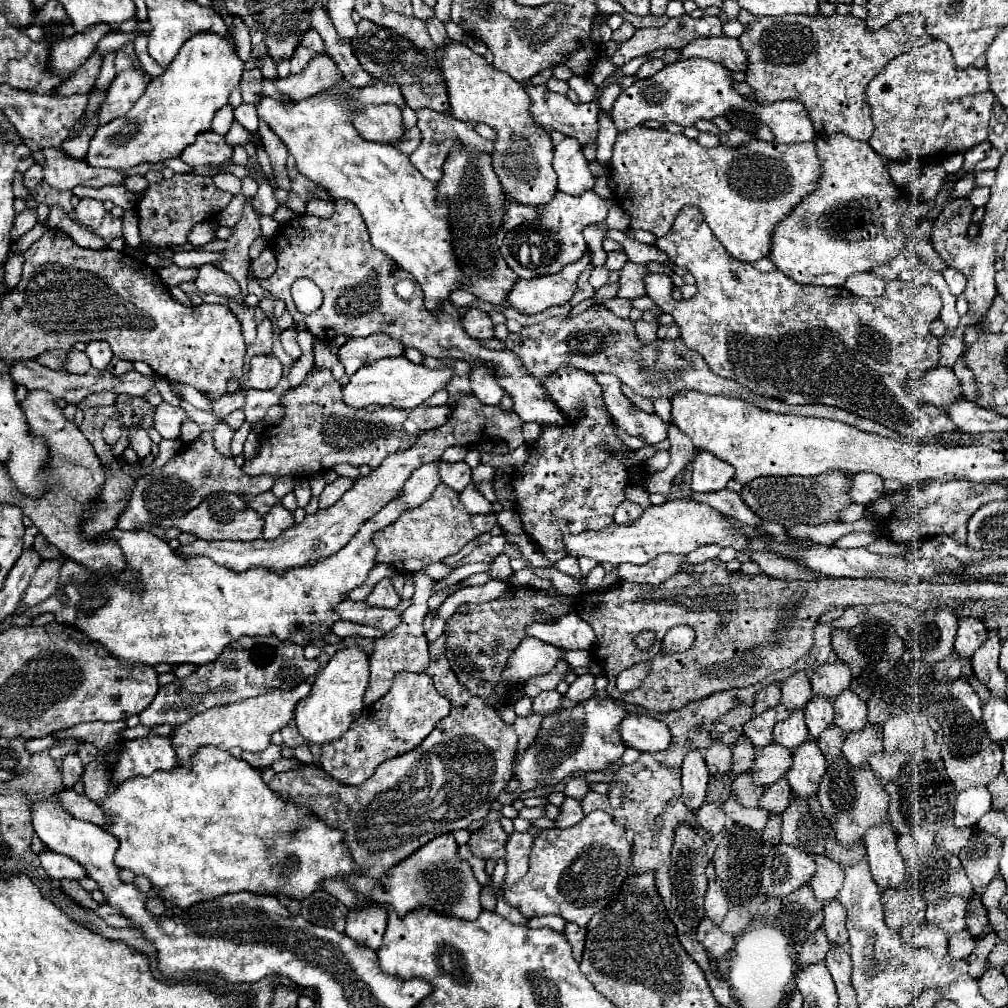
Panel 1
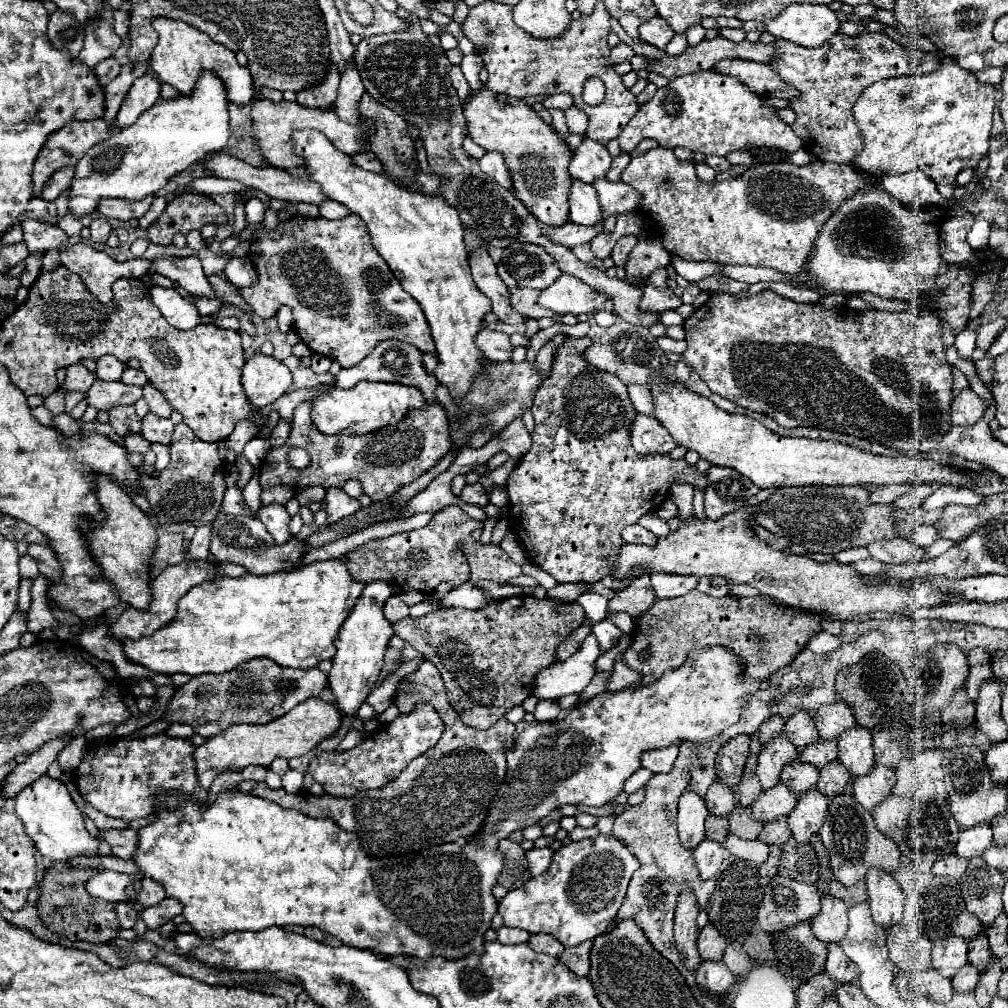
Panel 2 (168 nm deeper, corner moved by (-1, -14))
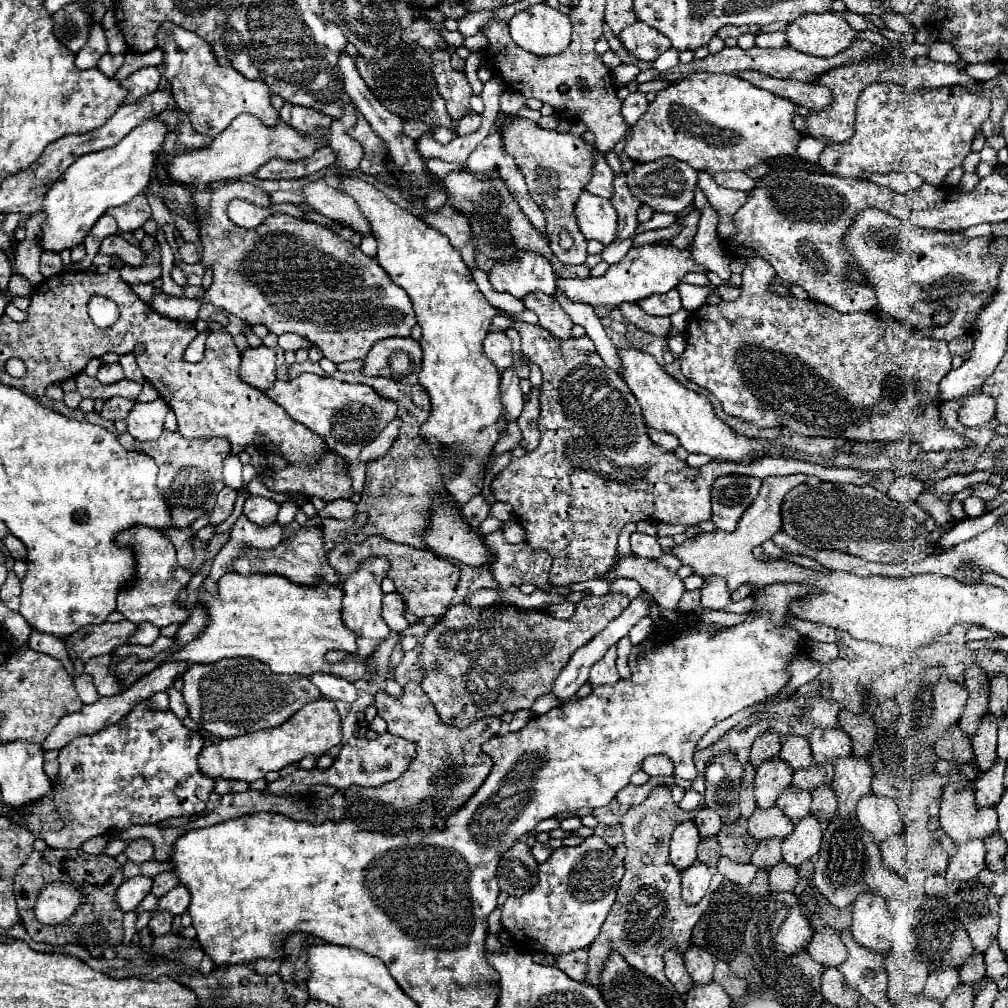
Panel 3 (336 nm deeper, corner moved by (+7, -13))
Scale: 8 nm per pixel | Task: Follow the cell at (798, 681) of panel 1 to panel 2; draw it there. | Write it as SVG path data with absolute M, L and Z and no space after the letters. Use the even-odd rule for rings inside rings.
M799 710L795 712L783 728L783 734L795 744L795 748L801 752L809 742L815 742L819 738L815 722L811 718L811 714L807 710Z

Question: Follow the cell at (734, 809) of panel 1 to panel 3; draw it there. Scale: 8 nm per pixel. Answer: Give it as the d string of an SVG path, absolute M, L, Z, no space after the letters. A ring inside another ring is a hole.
M721 857L719 865L717 865L717 871L719 875L723 877L721 881L727 881L727 883L733 883L737 887L749 887L749 883L755 879L757 875L757 867L747 863L747 865L737 865L737 863L731 863L727 857Z

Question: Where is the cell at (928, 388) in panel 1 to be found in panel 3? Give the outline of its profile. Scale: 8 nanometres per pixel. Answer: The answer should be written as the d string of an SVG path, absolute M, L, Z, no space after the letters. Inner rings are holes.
M971 395L963 401L963 407L959 409L959 421L965 427L981 427L995 419L995 399L989 395Z

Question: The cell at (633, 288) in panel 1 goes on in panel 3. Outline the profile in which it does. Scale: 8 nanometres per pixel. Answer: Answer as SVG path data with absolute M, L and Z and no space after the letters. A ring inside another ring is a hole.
M671 289L669 293L663 293L663 295L651 295L639 301L639 307L649 315L673 315L681 309L679 291Z

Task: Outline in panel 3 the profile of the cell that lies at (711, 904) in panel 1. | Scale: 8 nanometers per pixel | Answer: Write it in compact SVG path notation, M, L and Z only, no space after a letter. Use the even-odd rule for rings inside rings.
M689 947L685 951L683 959L685 959L685 967L687 967L687 973L691 975L693 983L697 983L697 985L711 983L715 961L707 951L703 951L699 947Z

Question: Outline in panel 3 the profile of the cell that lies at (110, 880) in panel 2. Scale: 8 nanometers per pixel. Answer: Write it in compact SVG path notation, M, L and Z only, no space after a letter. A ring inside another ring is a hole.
M133 877L133 879L125 879L123 885L117 889L117 901L119 907L123 911L135 911L139 907L139 903L149 895L153 885L151 877Z

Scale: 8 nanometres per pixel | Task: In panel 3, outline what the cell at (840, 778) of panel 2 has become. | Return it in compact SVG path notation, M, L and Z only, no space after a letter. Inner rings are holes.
M831 787L815 789L811 813L817 817L819 823L827 823L837 815L837 799L835 799L835 793Z

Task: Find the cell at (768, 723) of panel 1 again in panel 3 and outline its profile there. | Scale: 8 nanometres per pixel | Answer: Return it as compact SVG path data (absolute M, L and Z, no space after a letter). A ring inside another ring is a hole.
M769 759L765 761L755 775L755 801L759 809L773 807L779 793L791 785L793 771L783 763L783 759Z

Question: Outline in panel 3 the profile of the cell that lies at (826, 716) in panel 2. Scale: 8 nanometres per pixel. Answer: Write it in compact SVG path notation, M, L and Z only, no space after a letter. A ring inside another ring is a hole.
M821 729L813 731L809 737L813 759L817 765L833 763L835 759L843 759L851 755L851 739L843 729Z

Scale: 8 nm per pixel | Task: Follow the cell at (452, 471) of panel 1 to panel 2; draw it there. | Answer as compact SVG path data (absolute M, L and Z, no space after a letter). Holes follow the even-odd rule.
M477 482L477 484L467 484L463 490L461 490L461 494L459 494L459 498L463 500L463 502L467 502L467 504L475 504L475 506L487 506L489 504L489 498L487 498L487 494L485 494L485 490L483 490L483 486Z

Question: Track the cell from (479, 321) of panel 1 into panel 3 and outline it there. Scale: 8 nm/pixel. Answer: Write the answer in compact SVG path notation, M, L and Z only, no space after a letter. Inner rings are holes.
M503 331L489 333L483 341L483 351L495 363L495 367L499 367L499 371L505 371L507 367L513 365L511 339Z

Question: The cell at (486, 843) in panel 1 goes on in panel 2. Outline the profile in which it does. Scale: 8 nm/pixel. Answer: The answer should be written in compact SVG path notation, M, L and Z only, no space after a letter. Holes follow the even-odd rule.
M505 838L499 842L499 852L503 854L503 862L505 862L499 874L499 884L503 884L507 890L521 888L529 880L525 850L519 844Z

